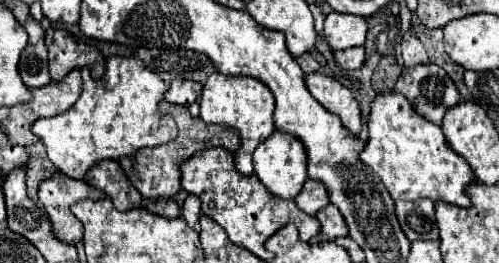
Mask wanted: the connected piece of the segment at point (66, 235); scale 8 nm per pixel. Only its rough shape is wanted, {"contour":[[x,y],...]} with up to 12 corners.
{"contour":[[61,171],[39,183],[55,233],[67,243],[83,239],[71,213],[81,199],[97,201],[103,191]]}

